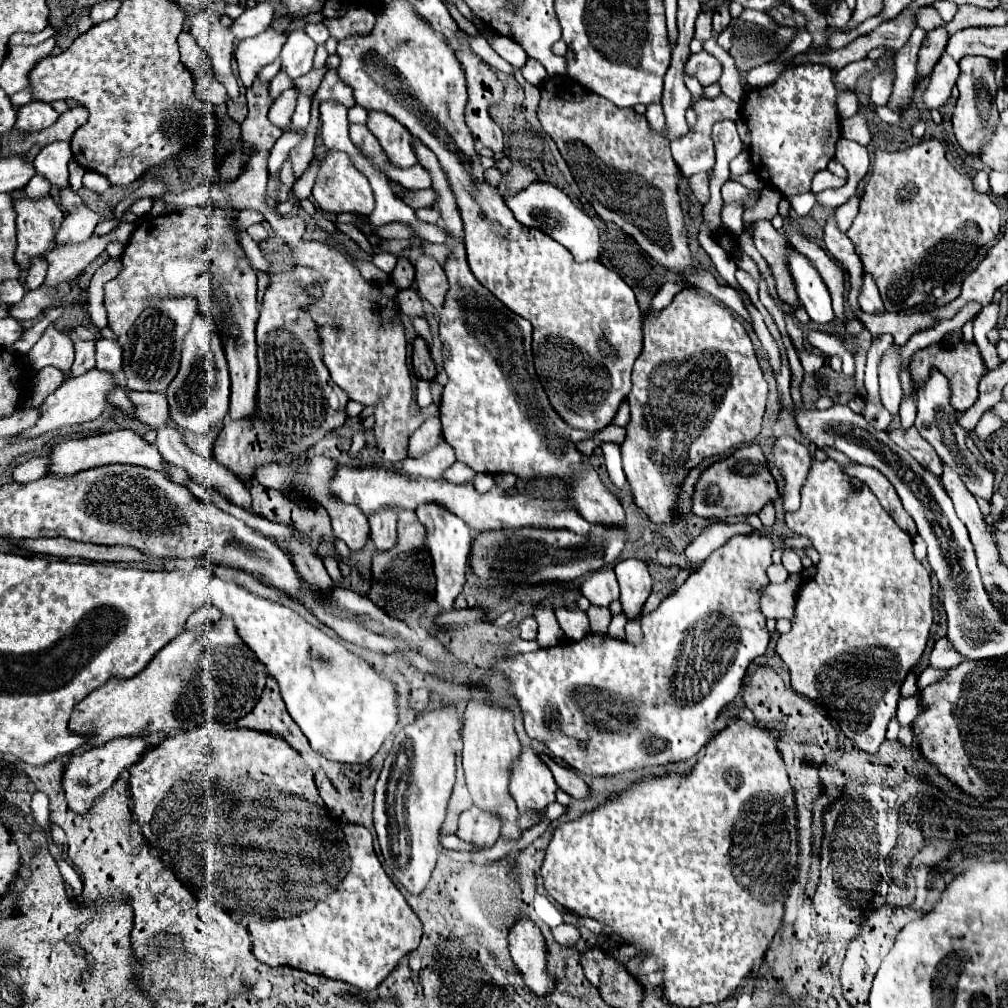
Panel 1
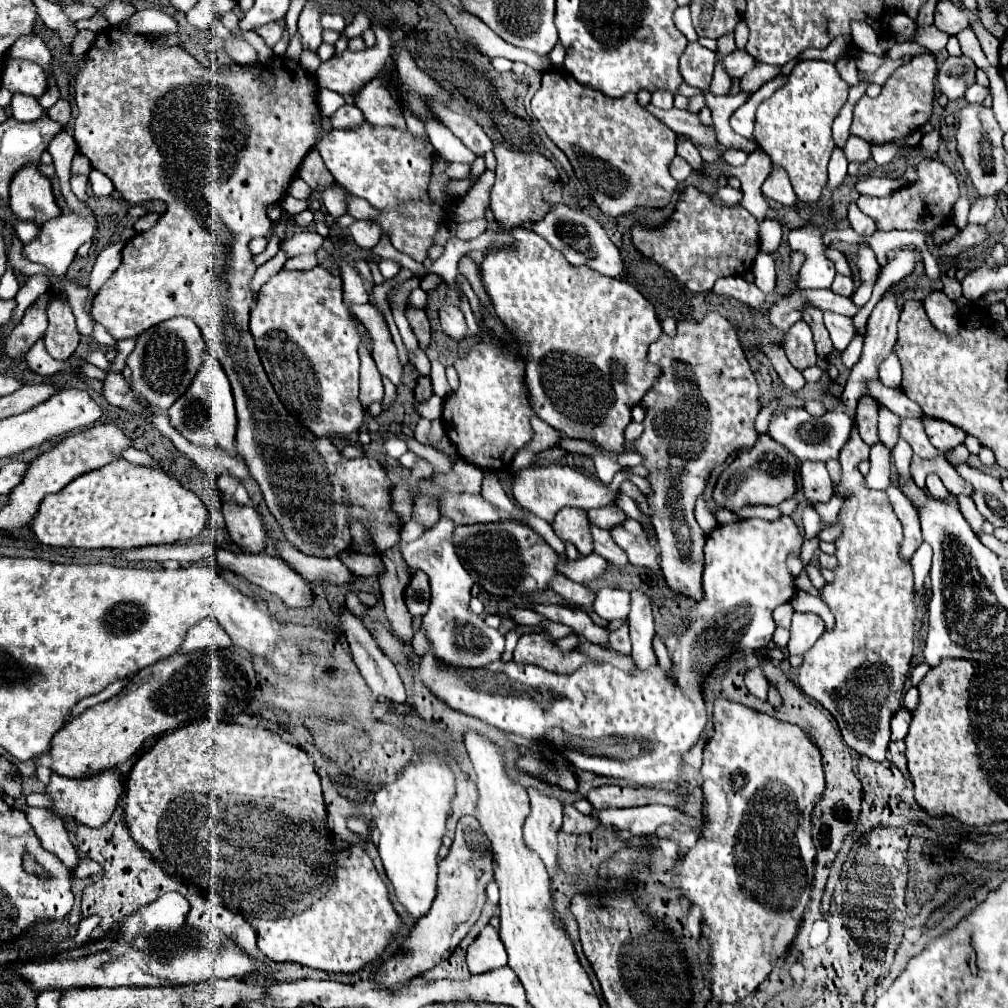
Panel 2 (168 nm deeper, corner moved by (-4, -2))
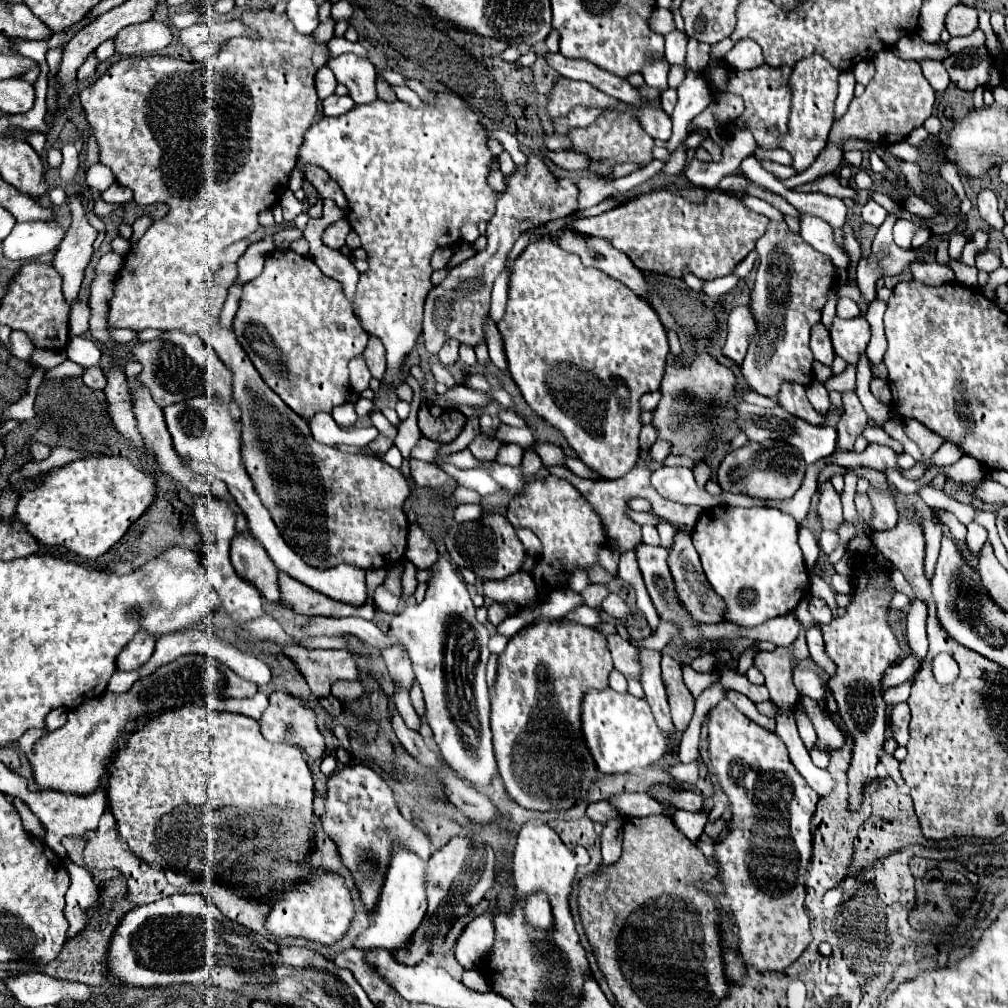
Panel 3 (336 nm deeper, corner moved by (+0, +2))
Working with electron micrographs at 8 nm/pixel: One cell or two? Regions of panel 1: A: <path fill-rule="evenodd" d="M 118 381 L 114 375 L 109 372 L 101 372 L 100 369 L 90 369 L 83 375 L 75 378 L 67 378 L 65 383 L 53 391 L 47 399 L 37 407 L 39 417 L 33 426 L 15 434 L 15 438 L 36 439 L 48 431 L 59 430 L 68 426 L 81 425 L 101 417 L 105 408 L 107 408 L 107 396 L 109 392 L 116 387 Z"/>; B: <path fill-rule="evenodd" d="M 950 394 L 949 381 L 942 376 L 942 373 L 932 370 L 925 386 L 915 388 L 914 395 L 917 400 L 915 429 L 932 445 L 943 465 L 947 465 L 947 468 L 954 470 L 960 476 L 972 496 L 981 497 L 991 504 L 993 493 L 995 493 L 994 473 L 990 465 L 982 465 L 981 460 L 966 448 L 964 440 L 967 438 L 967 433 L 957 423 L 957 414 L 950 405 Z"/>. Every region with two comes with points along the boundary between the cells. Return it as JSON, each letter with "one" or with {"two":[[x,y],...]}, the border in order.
{"A":"one","B":"one"}

